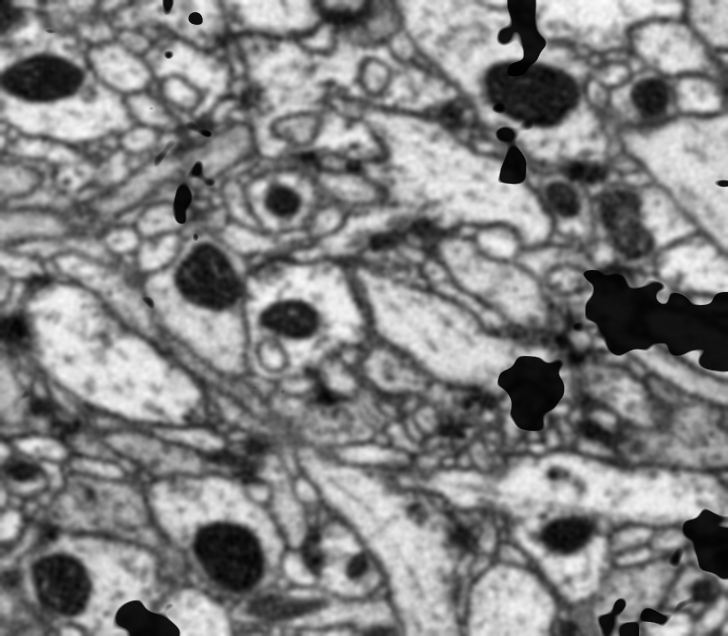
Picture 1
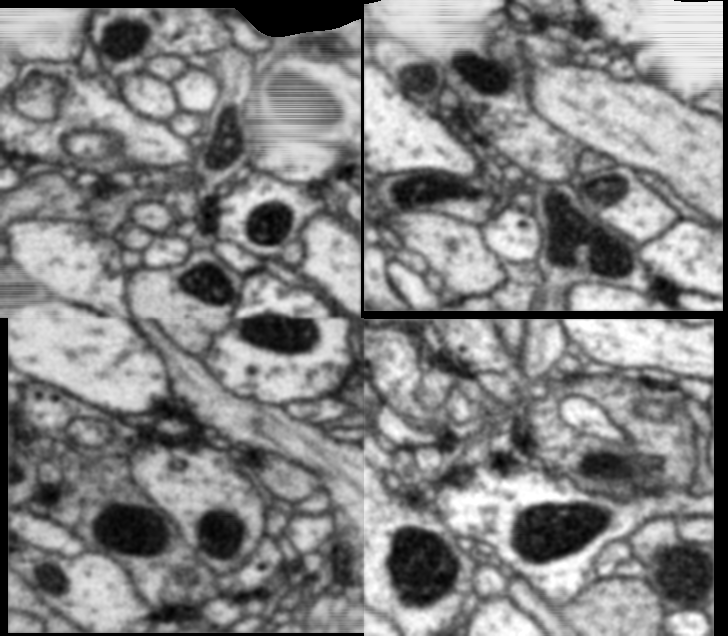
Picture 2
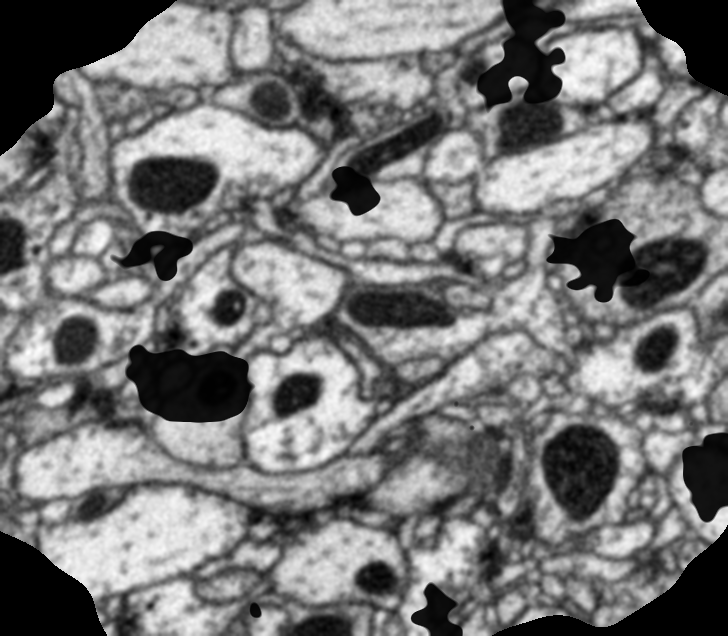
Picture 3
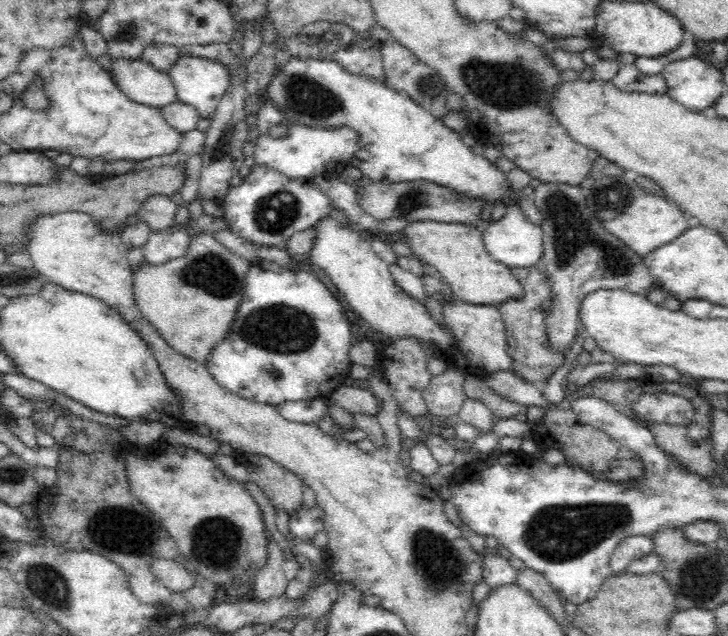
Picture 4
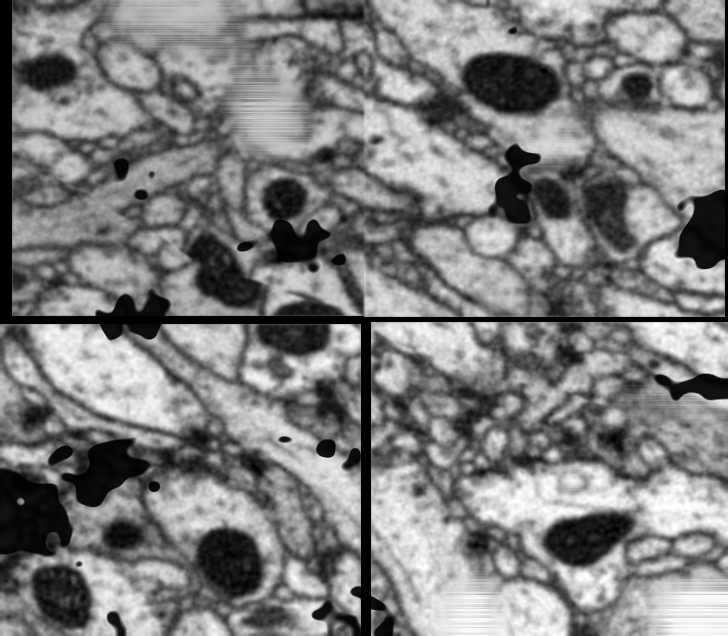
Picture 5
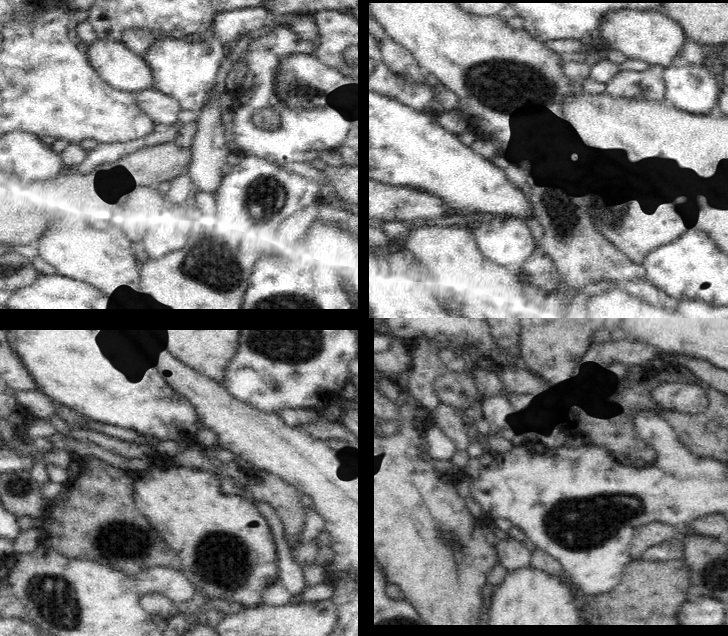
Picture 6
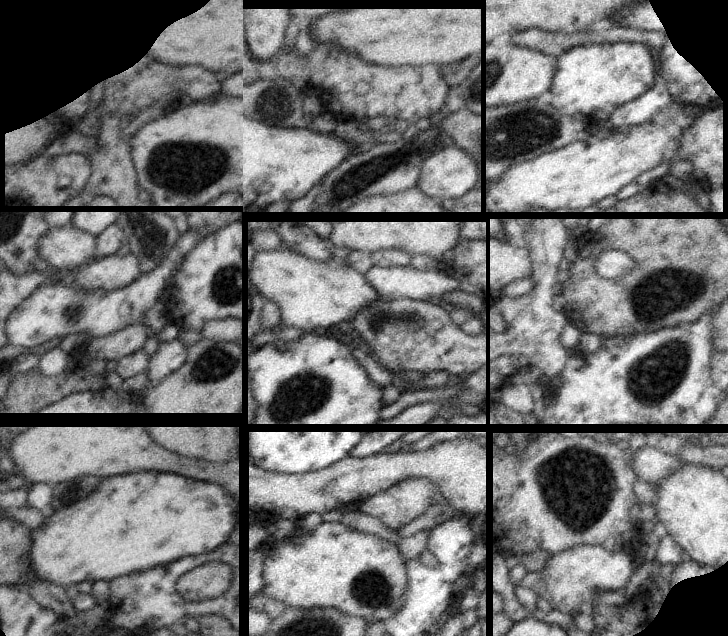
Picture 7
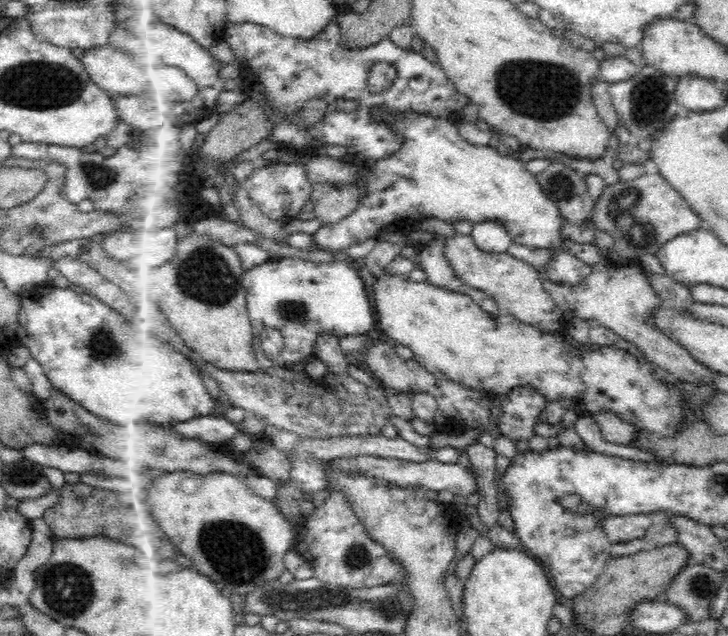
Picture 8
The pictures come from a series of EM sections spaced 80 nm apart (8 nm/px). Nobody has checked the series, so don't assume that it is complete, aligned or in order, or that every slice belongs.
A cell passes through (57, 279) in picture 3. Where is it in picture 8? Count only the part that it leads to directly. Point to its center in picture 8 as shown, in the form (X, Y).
(112, 71)

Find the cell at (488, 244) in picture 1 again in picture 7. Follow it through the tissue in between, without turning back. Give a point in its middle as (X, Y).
(451, 173)

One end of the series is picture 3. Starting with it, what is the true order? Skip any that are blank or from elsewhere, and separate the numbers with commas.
3, 7, 2, 4, 6, 5, 1, 8

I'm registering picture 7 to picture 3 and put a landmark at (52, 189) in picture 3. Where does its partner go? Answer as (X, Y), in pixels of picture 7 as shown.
(64, 166)

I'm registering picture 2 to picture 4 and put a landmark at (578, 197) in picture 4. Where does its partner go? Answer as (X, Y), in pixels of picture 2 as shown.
(572, 189)

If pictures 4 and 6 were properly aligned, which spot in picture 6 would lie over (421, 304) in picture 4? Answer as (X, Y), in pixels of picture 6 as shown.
(434, 306)

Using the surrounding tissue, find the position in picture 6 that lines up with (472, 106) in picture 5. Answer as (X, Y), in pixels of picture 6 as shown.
(480, 112)

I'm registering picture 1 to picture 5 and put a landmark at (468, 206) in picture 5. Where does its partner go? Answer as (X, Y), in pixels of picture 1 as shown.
(480, 211)

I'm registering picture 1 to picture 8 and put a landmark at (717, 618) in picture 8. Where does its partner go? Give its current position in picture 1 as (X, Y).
(717, 625)

